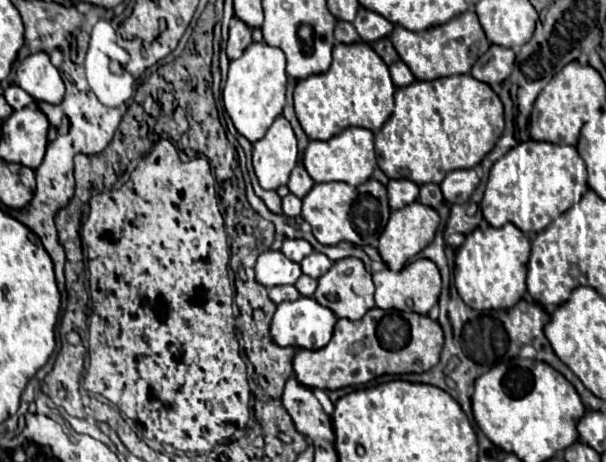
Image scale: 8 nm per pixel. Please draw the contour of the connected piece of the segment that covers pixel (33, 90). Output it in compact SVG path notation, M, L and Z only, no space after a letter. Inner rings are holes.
M46 53L30 55L20 63L16 85L20 85L34 101L58 105L64 97L64 81L60 71L50 63Z

